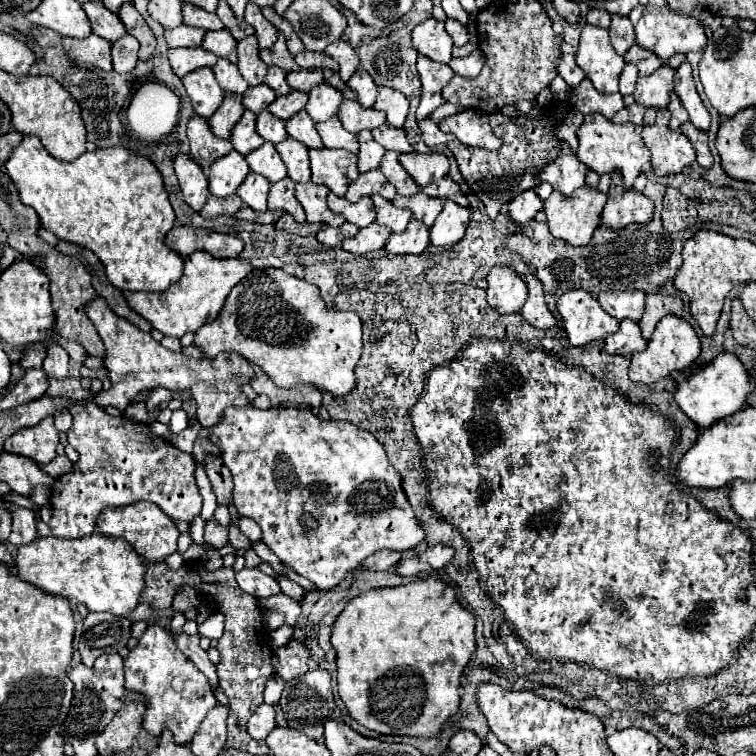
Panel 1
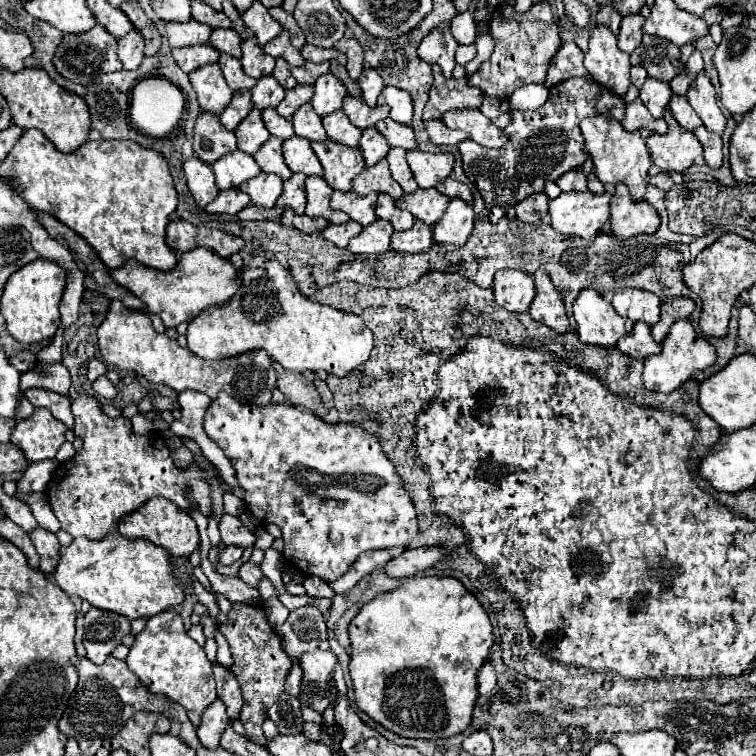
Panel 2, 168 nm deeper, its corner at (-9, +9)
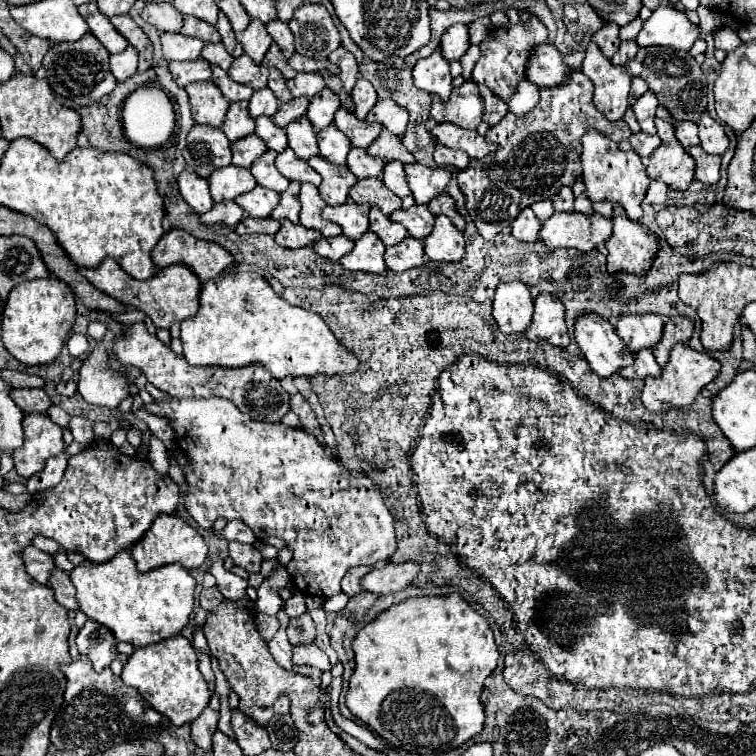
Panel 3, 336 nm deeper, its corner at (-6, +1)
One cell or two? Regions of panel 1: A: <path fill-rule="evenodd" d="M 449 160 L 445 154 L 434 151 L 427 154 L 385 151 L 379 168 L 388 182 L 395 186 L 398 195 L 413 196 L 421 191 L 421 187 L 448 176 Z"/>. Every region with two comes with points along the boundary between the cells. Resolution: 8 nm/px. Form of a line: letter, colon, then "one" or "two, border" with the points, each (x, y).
A: two, border (398, 153), (398, 161), (420, 187)

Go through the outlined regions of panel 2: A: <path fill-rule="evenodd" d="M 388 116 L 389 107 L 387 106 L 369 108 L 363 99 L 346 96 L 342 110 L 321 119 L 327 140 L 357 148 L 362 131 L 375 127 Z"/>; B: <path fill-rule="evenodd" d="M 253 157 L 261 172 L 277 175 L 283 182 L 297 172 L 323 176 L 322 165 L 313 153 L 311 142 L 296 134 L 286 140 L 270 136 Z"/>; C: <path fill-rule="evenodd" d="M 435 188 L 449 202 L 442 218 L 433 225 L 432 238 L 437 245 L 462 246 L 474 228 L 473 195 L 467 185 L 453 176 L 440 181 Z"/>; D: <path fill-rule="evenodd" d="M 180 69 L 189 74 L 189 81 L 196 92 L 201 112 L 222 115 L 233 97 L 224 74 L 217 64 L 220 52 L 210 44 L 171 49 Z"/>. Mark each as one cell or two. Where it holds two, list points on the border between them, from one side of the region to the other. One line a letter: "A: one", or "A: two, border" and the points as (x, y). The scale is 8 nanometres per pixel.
A: two, border (342, 110), (345, 116), (357, 128), (362, 130)
B: two, border (283, 140), (281, 145), (283, 161), (293, 172)
C: two, border (449, 200), (461, 199), (472, 206)
D: two, border (216, 63), (205, 64), (188, 73)

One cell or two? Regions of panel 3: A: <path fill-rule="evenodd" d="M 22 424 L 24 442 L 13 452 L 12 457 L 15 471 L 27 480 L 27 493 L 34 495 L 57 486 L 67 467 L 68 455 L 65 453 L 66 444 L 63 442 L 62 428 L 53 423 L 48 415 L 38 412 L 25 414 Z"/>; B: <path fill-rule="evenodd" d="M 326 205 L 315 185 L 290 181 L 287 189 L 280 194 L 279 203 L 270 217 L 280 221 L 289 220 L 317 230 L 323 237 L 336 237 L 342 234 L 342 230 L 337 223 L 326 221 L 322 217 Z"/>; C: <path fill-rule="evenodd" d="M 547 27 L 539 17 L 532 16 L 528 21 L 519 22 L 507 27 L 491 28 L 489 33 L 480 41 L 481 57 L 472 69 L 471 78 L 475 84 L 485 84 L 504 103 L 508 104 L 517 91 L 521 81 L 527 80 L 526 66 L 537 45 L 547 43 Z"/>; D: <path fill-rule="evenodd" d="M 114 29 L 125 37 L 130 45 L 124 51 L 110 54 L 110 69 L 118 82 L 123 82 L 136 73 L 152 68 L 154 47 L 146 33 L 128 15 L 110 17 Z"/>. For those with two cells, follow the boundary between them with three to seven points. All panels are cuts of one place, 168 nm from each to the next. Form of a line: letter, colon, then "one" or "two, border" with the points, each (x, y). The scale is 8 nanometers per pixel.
A: two, border (64, 451), (52, 456), (42, 469), (35, 472), (27, 480)
B: two, border (302, 183), (298, 193), (300, 203), (298, 218), (300, 223)
C: one
D: two, border (130, 45), (137, 50), (138, 71)

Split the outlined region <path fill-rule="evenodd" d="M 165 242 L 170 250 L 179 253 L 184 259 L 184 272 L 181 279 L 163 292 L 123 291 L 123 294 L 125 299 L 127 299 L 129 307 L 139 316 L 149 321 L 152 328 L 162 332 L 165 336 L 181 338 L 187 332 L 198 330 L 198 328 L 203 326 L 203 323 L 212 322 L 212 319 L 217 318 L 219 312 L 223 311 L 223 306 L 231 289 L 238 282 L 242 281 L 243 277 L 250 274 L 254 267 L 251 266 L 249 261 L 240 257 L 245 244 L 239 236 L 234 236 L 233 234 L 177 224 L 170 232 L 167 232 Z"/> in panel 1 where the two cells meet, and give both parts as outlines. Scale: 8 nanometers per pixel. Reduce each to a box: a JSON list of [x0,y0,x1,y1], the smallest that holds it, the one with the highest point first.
[[165,224,245,259],[123,251,254,338]]

